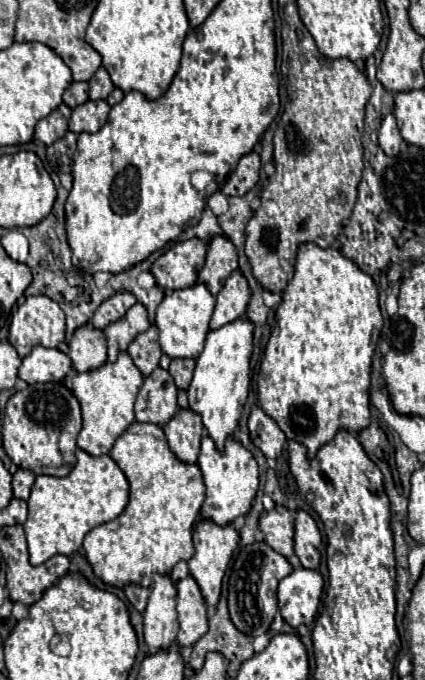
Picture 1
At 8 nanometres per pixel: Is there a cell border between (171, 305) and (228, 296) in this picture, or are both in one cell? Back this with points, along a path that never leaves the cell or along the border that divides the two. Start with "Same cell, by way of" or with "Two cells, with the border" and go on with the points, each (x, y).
Two cells, with the border (209, 329), (211, 317), (213, 316), (215, 310), (216, 296)

